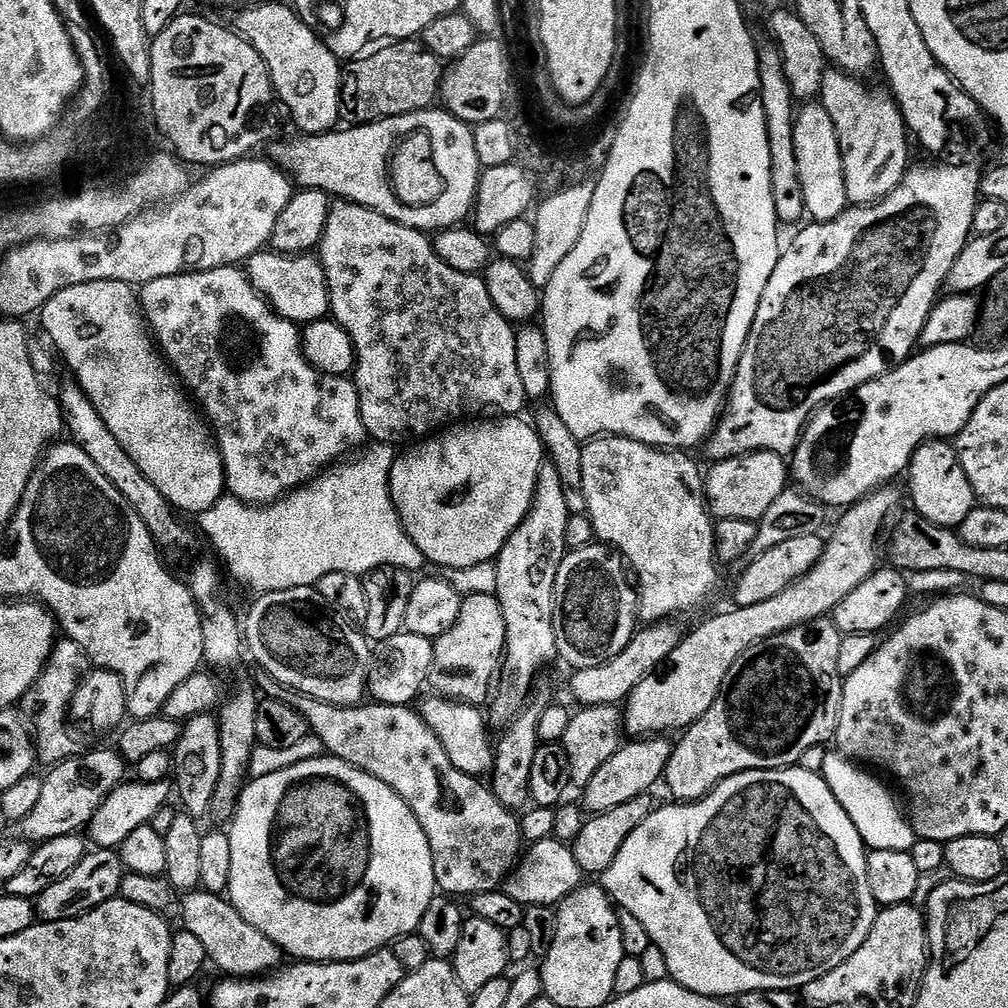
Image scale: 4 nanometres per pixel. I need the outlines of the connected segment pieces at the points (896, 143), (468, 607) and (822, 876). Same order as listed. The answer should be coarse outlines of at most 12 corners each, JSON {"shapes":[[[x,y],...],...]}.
{"shapes":[[[825,71],[848,203],[885,200],[910,171],[887,90]],[[490,594],[463,597],[432,645],[427,687],[487,705],[506,618]],[[823,775],[657,807],[606,891],[669,977],[803,990],[866,942]]]}

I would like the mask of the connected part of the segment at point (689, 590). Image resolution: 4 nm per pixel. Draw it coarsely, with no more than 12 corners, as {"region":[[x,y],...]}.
{"region":[[625,436],[582,447],[587,519],[645,625],[720,584],[705,473]]}

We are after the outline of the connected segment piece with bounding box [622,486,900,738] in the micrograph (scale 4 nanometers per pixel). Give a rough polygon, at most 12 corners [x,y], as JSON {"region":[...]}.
{"region":[[892,486],[847,509],[782,594],[687,633],[622,708],[632,738],[687,730],[750,646],[835,612],[878,570]]}

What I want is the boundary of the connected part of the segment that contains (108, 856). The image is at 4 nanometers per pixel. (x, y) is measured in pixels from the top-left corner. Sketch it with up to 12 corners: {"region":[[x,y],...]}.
{"region":[[89,851],[35,898],[39,923],[117,899],[119,851]]}

